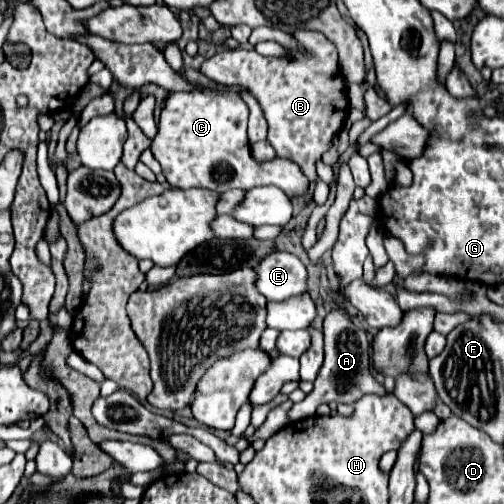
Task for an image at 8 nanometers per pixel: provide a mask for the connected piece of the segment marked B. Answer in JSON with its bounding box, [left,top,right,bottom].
[200,29,350,181]

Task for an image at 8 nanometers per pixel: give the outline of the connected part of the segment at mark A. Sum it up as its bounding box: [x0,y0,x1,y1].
[290,309,384,421]

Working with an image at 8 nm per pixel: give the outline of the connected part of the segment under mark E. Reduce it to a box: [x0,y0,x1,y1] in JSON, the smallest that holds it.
[256,253,308,301]

